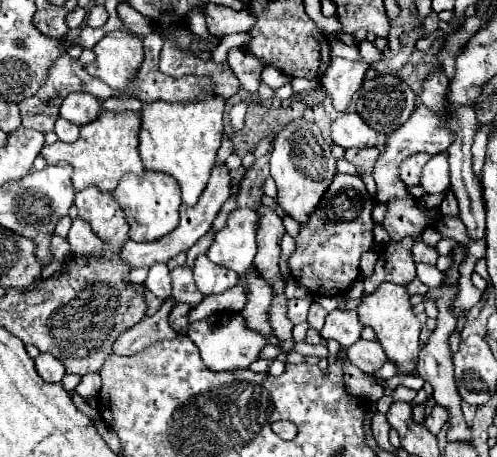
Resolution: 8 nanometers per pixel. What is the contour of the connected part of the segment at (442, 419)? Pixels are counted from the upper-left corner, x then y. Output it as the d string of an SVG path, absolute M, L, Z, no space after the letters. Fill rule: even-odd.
M435 406L433 408L433 412L425 418L425 422L423 422L423 426L431 432L431 434L439 434L439 430L443 428L443 424L447 422L447 410L443 408L443 406Z

